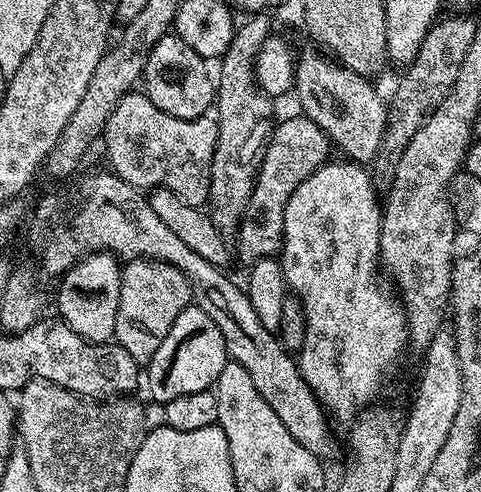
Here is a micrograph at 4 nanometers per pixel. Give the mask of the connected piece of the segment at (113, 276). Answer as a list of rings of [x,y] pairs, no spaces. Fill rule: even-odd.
[[[89,252],[79,259],[72,269],[69,267],[63,273],[64,281],[56,296],[56,308],[60,311],[57,313],[59,319],[83,340],[89,340],[92,344],[107,344],[116,335],[122,264],[110,252]]]

